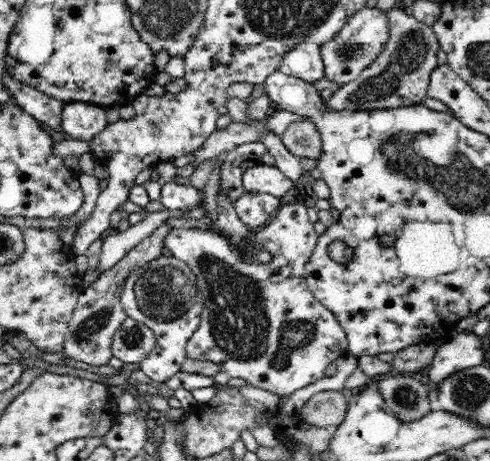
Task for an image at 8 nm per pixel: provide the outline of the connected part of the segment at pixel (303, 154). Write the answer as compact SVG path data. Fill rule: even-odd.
M310 121L290 124L281 138L286 149L299 159L312 158L316 161L321 154L321 135Z

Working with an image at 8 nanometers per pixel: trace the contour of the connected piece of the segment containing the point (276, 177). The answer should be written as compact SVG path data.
M263 163L246 168L242 181L245 192L253 195L266 193L281 198L293 187L293 182L275 165Z

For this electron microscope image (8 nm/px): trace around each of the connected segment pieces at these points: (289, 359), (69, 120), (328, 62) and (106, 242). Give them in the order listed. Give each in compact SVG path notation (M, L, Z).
M281 206L268 224L255 230L259 246L267 248L272 260L264 264L249 264L238 259L230 250L229 242L216 234L211 226L171 229L162 240L172 257L186 263L197 278L204 297L204 314L200 326L187 342L187 357L192 360L210 360L230 378L242 378L253 387L274 392L276 396L290 394L324 378L324 370L340 356L348 354L346 330L335 314L315 299L307 287L305 266L319 242L315 224L308 220L306 206Z
M67 103L63 114L64 133L71 139L90 141L106 129L106 109L88 103Z
M372 7L356 12L346 25L332 37L331 41L321 45L321 55L324 63L324 77L342 86L348 84L352 79L359 77L359 74L368 68L376 60L381 48L388 42L389 26L387 13Z
M162 210L148 213L140 222L120 231L116 236L103 238L102 250L99 257L99 270L110 270L126 253L145 240L169 218L182 218L187 210Z

